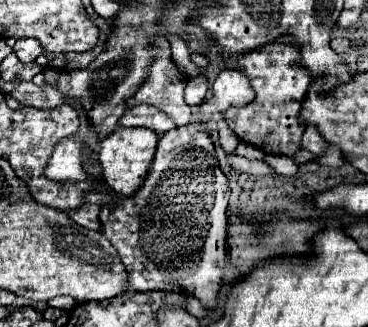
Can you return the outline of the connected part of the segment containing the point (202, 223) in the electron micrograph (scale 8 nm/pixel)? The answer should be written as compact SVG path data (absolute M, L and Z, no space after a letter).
M193 121L187 127L175 127L159 139L157 155L143 187L133 195L119 199L115 207L101 209L101 233L109 237L121 255L129 273L129 287L135 291L175 291L201 301L205 309L217 307L217 295L223 285L225 265L225 227L227 227L229 181L219 169L215 145L205 123Z

